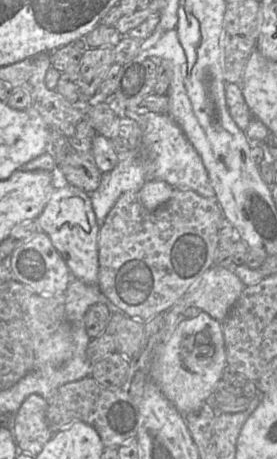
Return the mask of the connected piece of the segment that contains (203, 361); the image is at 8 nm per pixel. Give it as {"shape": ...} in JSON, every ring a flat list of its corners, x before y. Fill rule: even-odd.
{"shape":[[201,311,194,318,177,323,169,341,152,366,152,378,163,395,182,414,196,412,212,395,227,365,221,321]]}

